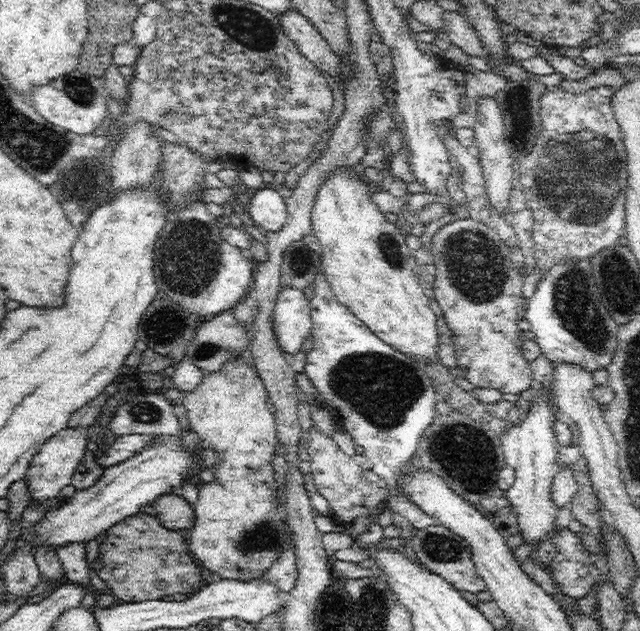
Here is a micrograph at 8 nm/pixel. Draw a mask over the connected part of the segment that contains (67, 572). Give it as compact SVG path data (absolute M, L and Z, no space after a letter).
M72 542L57 549L58 558L64 569L64 577L72 584L93 590L89 579L91 569L86 560L86 543Z

